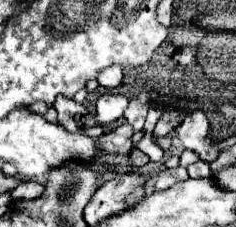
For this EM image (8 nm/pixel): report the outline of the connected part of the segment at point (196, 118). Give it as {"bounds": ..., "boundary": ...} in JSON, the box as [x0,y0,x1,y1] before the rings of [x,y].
{"bounds":[176,111,220,163],"boundary":[[[196,111],[196,113],[190,113],[186,115],[186,119],[182,121],[182,125],[176,129],[176,135],[178,139],[184,143],[186,149],[194,149],[200,153],[202,161],[210,163],[218,157],[220,149],[212,149],[206,145],[206,137],[208,137],[208,131],[204,131],[206,127],[206,121],[204,121],[204,111]]]}

